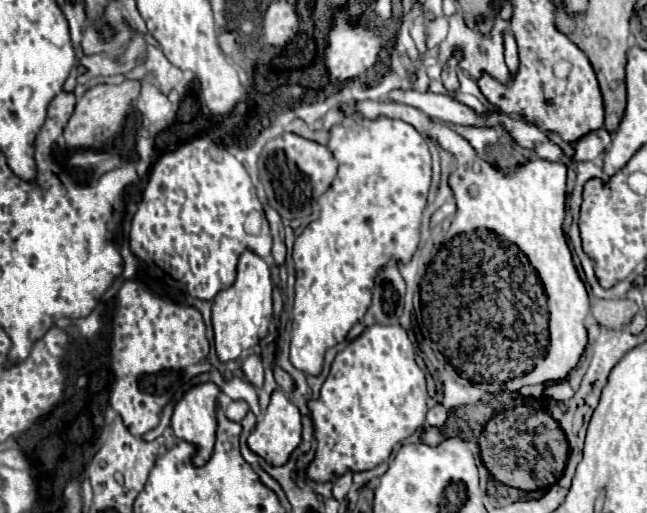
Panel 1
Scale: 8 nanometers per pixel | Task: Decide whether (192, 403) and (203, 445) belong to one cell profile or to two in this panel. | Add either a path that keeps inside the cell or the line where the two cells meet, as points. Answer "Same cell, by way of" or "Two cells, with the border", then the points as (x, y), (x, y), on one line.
Same cell, by way of (207, 437)

